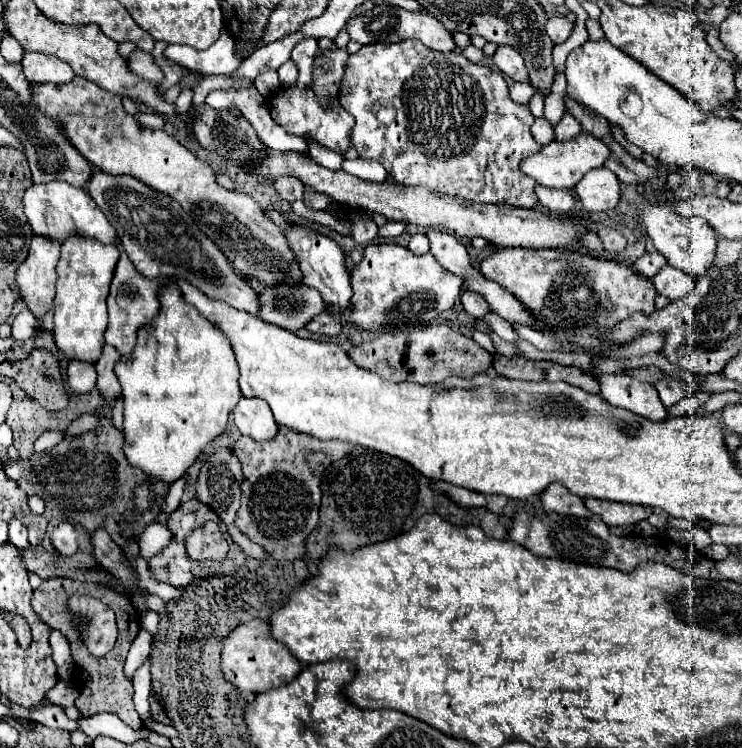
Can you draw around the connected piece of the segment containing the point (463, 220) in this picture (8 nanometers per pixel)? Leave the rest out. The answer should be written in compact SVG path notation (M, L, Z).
M268 150L264 154L262 164L254 170L256 176L260 176L260 182L274 182L282 174L292 174L300 178L306 186L312 186L314 190L320 190L322 194L328 194L338 204L352 206L352 208L364 208L370 212L380 212L390 220L404 220L408 224L424 226L424 228L446 228L458 238L476 238L482 236L490 244L498 248L566 248L578 242L578 236L586 232L586 228L578 222L560 222L556 216L542 216L534 210L526 208L510 208L510 206L490 206L490 204L470 204L456 196L438 194L428 188L410 188L410 186L398 186L398 184L376 184L368 182L356 176L350 176L344 170L328 170L318 166L312 158L300 154L300 152L274 152Z

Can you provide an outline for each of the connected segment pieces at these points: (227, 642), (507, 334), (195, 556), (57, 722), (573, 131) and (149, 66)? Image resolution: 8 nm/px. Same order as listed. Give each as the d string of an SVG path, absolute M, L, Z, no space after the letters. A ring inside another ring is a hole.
M252 620L236 630L232 630L222 642L222 672L228 682L240 690L264 692L292 682L302 670L302 664L290 654L290 650L272 638L270 626L266 620Z
M490 312L490 314L484 316L484 320L490 324L490 328L492 328L492 330L502 338L502 340L506 340L506 342L516 342L516 340L518 340L518 334L514 332L512 324L506 322L504 318L500 318L498 314Z
M204 522L186 540L186 552L192 560L224 560L228 542L224 540L216 522Z
M46 704L42 708L24 708L22 712L28 720L34 720L34 722L40 722L44 726L50 726L50 728L64 728L68 732L72 730L78 730L76 722L70 720L66 714L64 714L64 708L56 706L56 704Z
M564 110L564 116L562 116L560 122L554 126L554 136L556 136L556 140L564 142L564 140L574 138L574 136L580 134L580 132L582 132L580 122L578 122L568 110Z
M134 52L128 56L128 60L132 62L132 70L136 70L136 74L144 74L144 78L152 78L154 82L162 82L164 74L160 74L158 66L152 62L152 56L146 52Z

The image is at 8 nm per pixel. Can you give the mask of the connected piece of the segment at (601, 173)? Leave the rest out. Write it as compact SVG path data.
M608 168L590 170L576 186L574 196L588 212L612 210L620 200L620 182Z

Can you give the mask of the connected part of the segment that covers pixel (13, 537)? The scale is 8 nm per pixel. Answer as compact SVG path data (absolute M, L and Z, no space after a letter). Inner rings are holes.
M12 518L8 522L10 526L10 542L18 548L28 548L28 530L24 530L24 524L22 522L16 522L16 518Z

